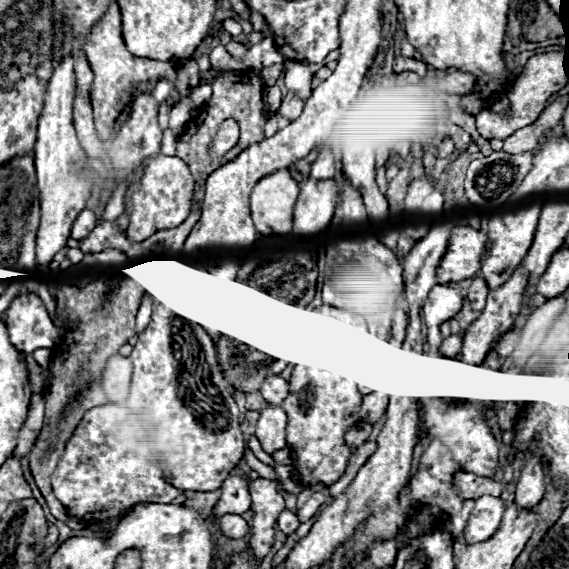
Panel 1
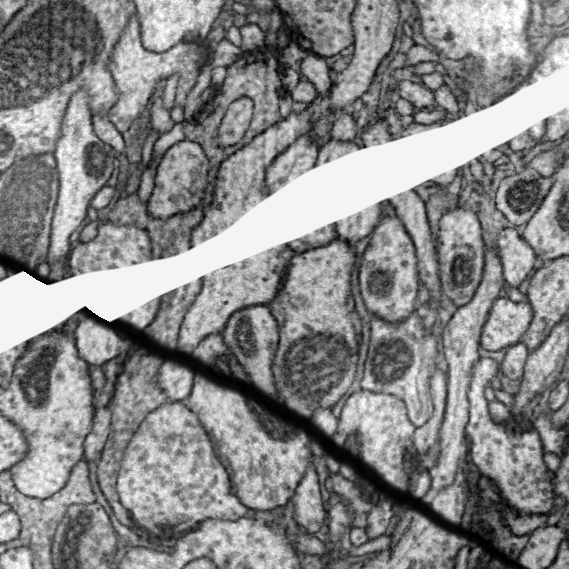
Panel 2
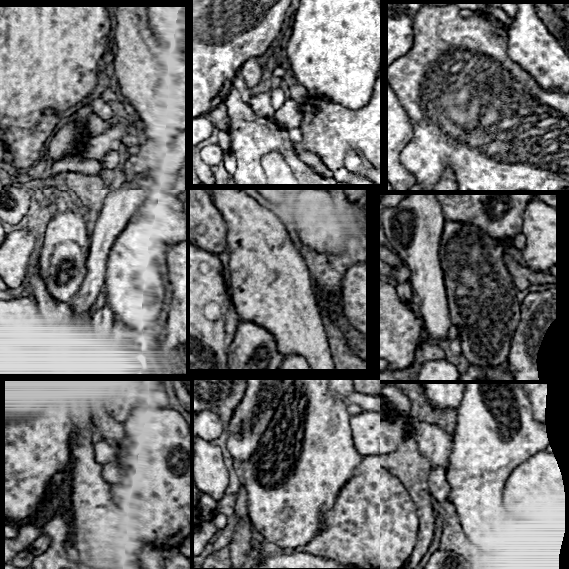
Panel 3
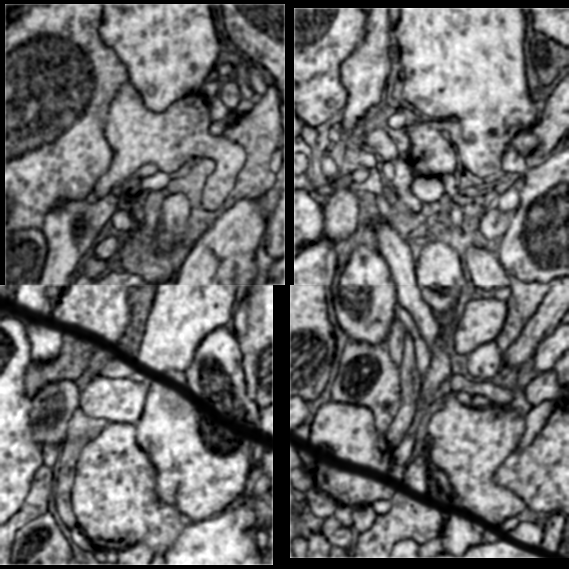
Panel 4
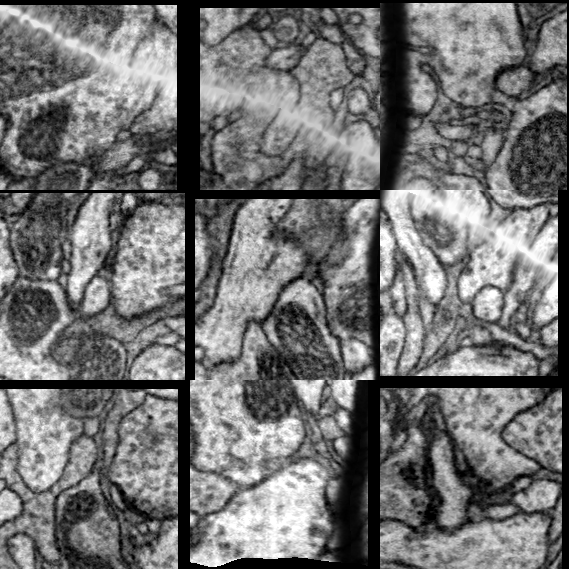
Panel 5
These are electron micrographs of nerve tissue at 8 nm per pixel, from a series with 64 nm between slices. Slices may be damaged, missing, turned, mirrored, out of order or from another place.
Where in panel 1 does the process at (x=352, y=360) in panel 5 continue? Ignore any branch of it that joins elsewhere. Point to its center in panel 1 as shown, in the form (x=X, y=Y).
(x=276, y=389)

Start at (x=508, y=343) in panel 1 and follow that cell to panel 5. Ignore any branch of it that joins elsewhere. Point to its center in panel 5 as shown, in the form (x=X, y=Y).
(x=553, y=335)

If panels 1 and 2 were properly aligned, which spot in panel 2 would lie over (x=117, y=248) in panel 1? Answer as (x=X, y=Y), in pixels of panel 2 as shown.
(x=132, y=227)

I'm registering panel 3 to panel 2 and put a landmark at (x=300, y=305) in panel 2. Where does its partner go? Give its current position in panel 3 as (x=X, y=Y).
(x=212, y=314)

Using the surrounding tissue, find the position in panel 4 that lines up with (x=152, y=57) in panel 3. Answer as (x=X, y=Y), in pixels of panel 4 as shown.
(x=352, y=65)

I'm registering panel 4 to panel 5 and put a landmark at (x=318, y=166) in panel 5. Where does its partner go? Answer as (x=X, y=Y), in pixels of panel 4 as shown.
(x=248, y=221)

